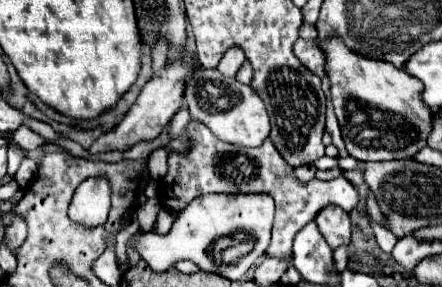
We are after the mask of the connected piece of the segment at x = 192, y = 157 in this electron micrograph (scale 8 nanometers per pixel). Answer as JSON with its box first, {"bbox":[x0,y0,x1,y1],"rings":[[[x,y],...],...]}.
{"bbox":[159,121,359,263],"rings":[[[189,121],[185,129],[189,137],[189,149],[185,153],[169,155],[169,171],[159,181],[159,201],[165,209],[179,213],[191,203],[191,199],[207,193],[267,193],[273,197],[277,213],[273,225],[273,239],[265,253],[269,259],[279,259],[291,263],[291,245],[293,237],[307,225],[307,221],[315,219],[315,215],[327,205],[339,205],[345,211],[353,211],[359,203],[357,189],[345,177],[337,177],[333,181],[311,179],[309,183],[297,181],[293,169],[283,161],[279,151],[273,147],[269,139],[255,149],[243,149],[239,145],[219,141],[203,123]]]}

